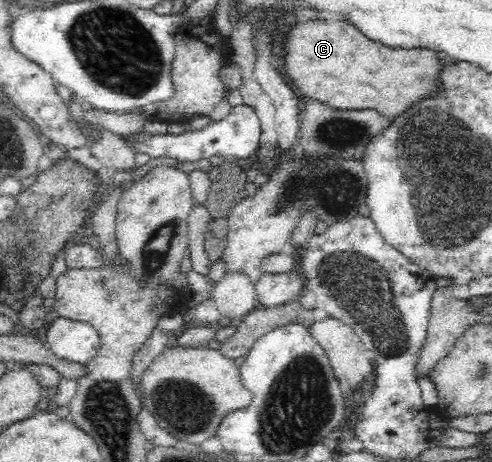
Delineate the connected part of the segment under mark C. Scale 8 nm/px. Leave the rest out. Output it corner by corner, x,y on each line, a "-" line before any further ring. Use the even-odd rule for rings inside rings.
300,20
289,32
285,52
286,75
301,89
303,95
321,103
329,103
335,109
373,109
385,117
393,117
391,120
394,120
403,115
411,105
446,93
446,84
442,82
442,77
447,66
441,59
442,55
432,50
397,49
383,45
378,40
369,39
355,25
341,21

